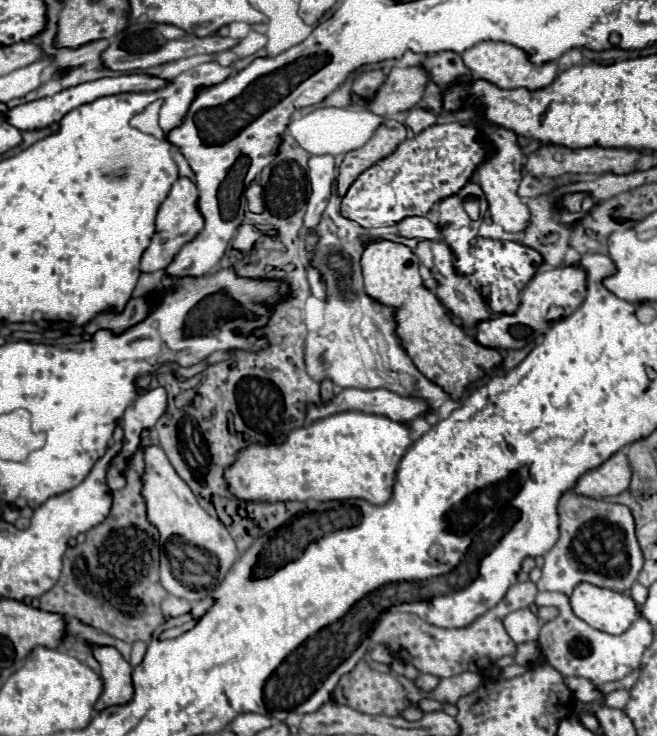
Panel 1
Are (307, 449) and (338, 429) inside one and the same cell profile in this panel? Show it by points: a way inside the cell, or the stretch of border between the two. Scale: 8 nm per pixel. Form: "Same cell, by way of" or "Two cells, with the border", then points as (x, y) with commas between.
Same cell, by way of (330, 447), (330, 432)

